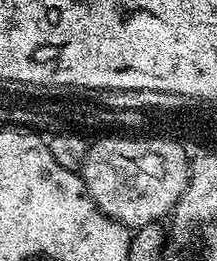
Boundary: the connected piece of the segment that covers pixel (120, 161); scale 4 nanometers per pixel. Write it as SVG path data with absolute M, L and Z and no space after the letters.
M99 137L93 141L80 172L90 200L127 229L165 220L186 179L182 151L173 143L105 142Z

